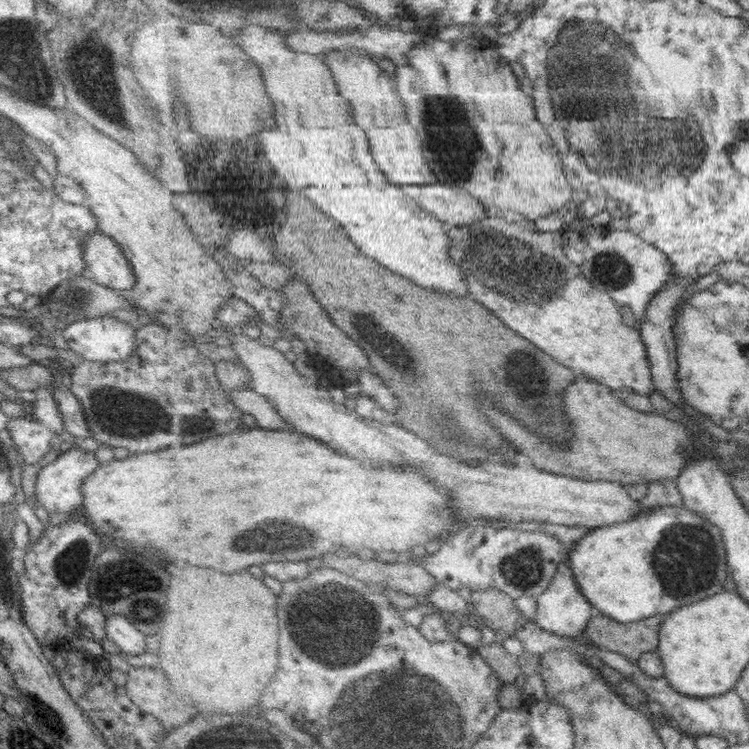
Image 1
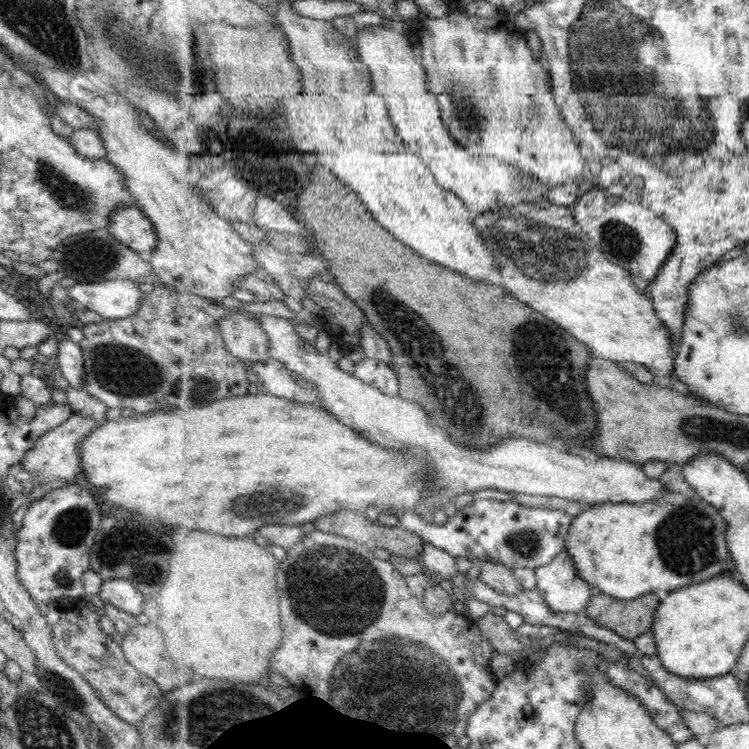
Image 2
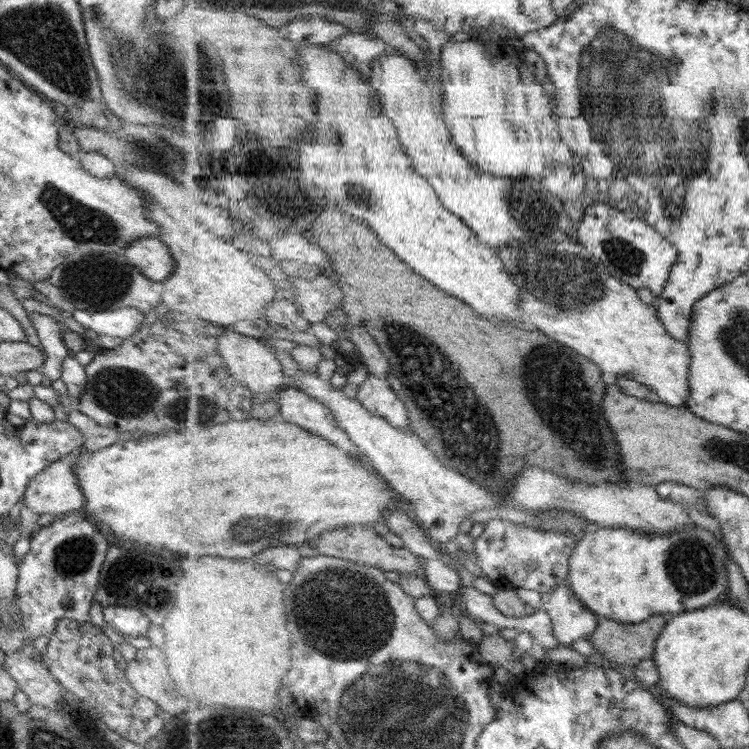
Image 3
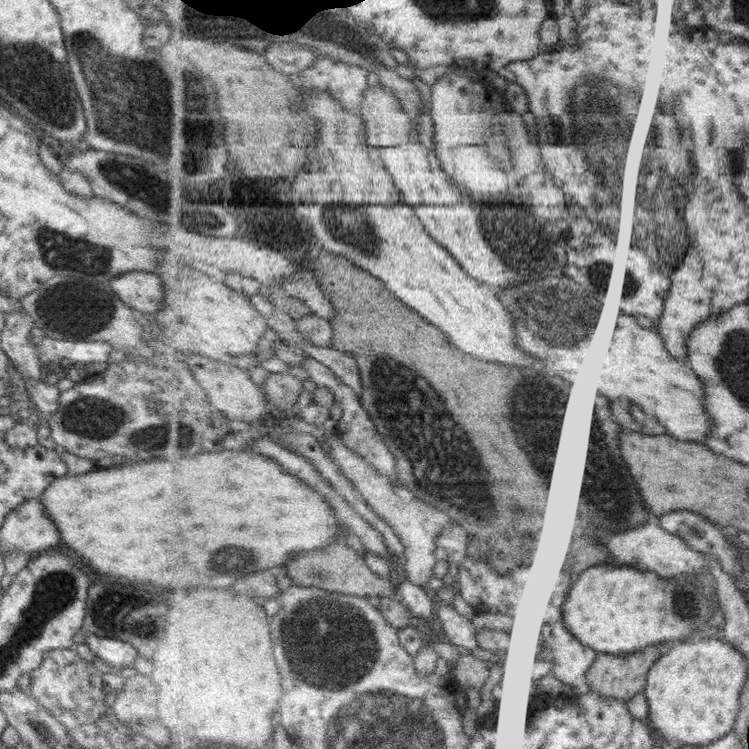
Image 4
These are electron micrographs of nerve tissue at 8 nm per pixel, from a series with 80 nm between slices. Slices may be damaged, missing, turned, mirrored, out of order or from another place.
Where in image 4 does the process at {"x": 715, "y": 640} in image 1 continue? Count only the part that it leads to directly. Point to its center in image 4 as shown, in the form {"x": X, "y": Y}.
{"x": 694, "y": 693}

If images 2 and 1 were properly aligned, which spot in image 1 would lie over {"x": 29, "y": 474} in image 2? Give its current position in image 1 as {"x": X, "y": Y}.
{"x": 23, "y": 517}

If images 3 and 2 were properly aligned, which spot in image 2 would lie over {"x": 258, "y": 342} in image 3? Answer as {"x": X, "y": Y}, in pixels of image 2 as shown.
{"x": 250, "y": 318}

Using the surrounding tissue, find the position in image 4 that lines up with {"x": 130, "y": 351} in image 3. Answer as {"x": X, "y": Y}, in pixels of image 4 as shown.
{"x": 108, "y": 380}

